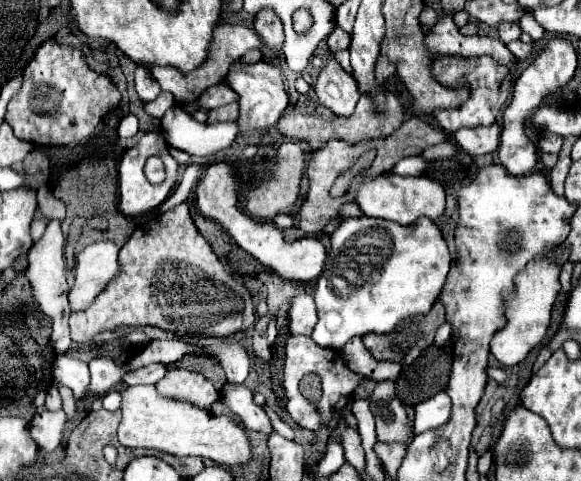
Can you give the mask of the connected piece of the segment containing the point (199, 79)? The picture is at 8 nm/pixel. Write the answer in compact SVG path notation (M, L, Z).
M222 23L220 27L216 27L214 31L214 41L212 41L212 49L210 49L210 57L204 65L200 65L196 71L188 73L188 75L180 75L180 71L172 69L172 67L150 67L148 71L154 75L154 79L160 83L162 91L174 95L176 103L192 103L196 101L208 87L218 85L224 81L224 77L228 75L228 69L234 61L238 61L246 51L250 49L264 49L262 39L258 37L256 31L244 27L244 25L226 25Z

